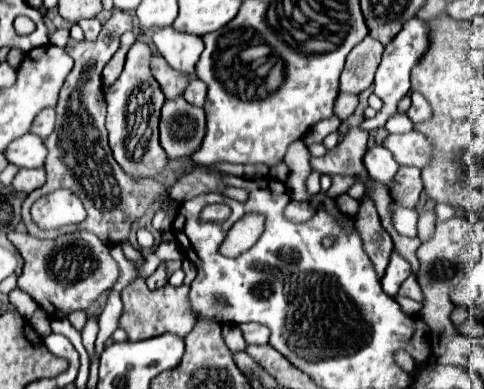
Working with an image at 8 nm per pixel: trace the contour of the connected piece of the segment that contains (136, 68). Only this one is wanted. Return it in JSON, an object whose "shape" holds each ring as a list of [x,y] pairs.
{"shape":[[[136,40],[126,54],[126,66],[120,78],[106,88],[106,102],[108,102],[108,118],[106,130],[110,138],[110,148],[116,162],[132,176],[134,180],[152,178],[166,170],[168,156],[160,146],[158,140],[158,122],[160,122],[160,108],[164,104],[164,94],[158,82],[150,74],[150,48],[148,44]]]}

